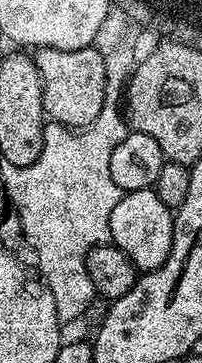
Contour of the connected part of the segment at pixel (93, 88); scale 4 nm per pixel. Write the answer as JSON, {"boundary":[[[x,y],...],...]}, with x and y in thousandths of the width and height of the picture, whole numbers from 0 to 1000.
{"boundary":[[[470,124],[342,140],[203,129],[168,160],[198,204],[218,311],[252,336],[307,339],[342,355],[391,355],[485,322],[515,287],[525,190],[510,185],[510,152]]]}

